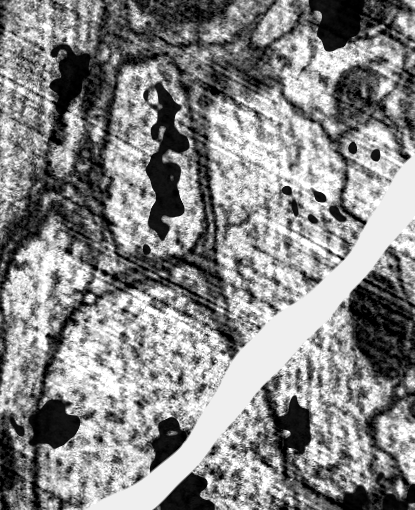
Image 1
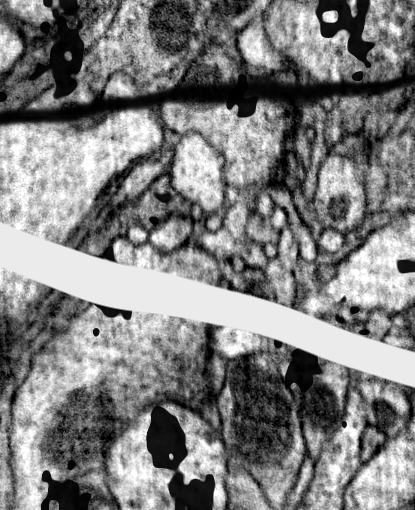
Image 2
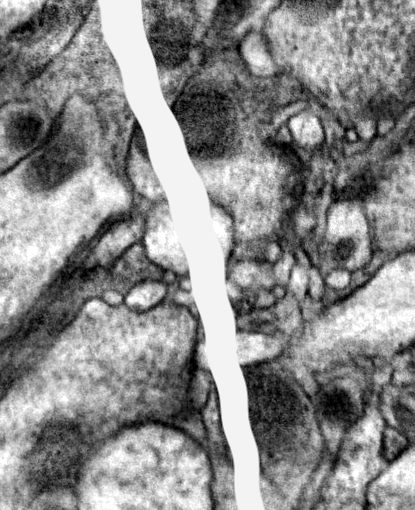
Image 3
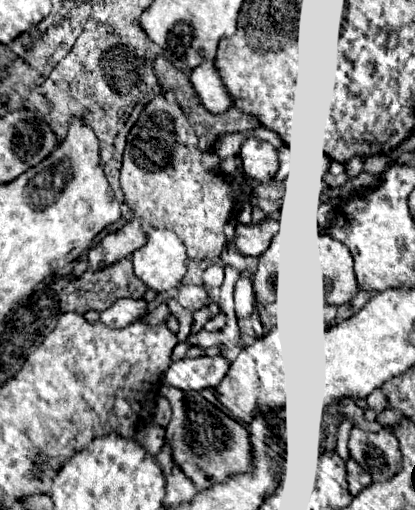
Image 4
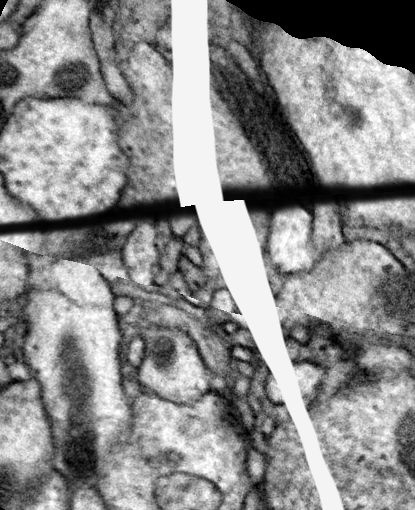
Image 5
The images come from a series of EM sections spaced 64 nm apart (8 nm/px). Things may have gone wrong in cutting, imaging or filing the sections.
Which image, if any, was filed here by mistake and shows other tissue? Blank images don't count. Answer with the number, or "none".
1

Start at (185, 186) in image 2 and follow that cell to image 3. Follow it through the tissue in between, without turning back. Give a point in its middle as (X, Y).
(170, 242)

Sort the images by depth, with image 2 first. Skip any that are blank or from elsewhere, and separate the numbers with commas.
2, 3, 4, 5

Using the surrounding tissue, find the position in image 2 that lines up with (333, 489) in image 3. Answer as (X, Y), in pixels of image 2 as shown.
(313, 493)

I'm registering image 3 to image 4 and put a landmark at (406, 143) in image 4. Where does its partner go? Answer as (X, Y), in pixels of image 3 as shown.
(414, 109)

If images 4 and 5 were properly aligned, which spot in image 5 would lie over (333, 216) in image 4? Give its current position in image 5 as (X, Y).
(225, 407)

